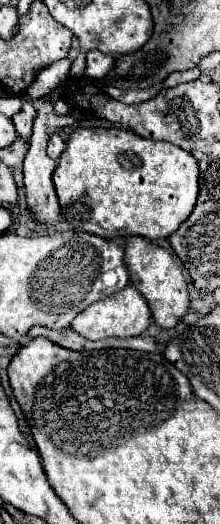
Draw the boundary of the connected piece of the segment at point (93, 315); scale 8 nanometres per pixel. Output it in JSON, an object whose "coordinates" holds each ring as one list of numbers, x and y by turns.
{"coordinates":[[128,285,122,291,100,299,96,303,92,303,90,307,86,307,82,313,76,315,76,319,72,321,72,329,78,331,80,335,84,335,86,339,104,339,104,337,134,337,134,335,142,335,148,325,150,325,150,307,148,301,144,299,144,295,140,291,136,291,136,287]]}

